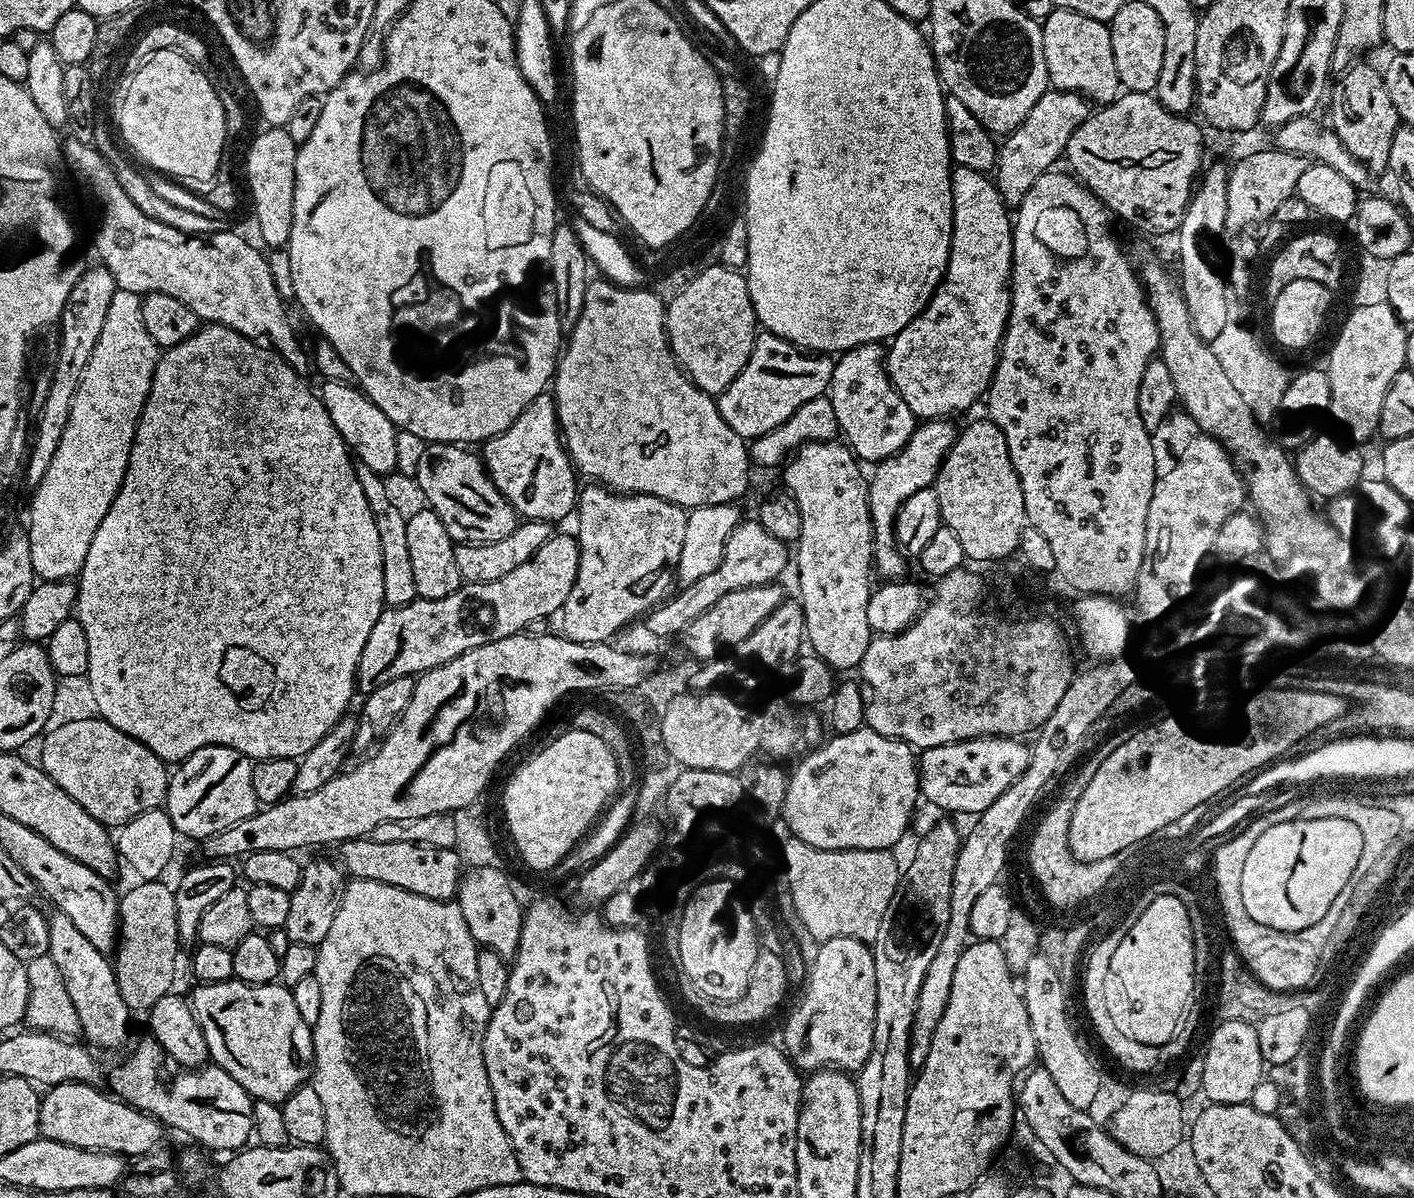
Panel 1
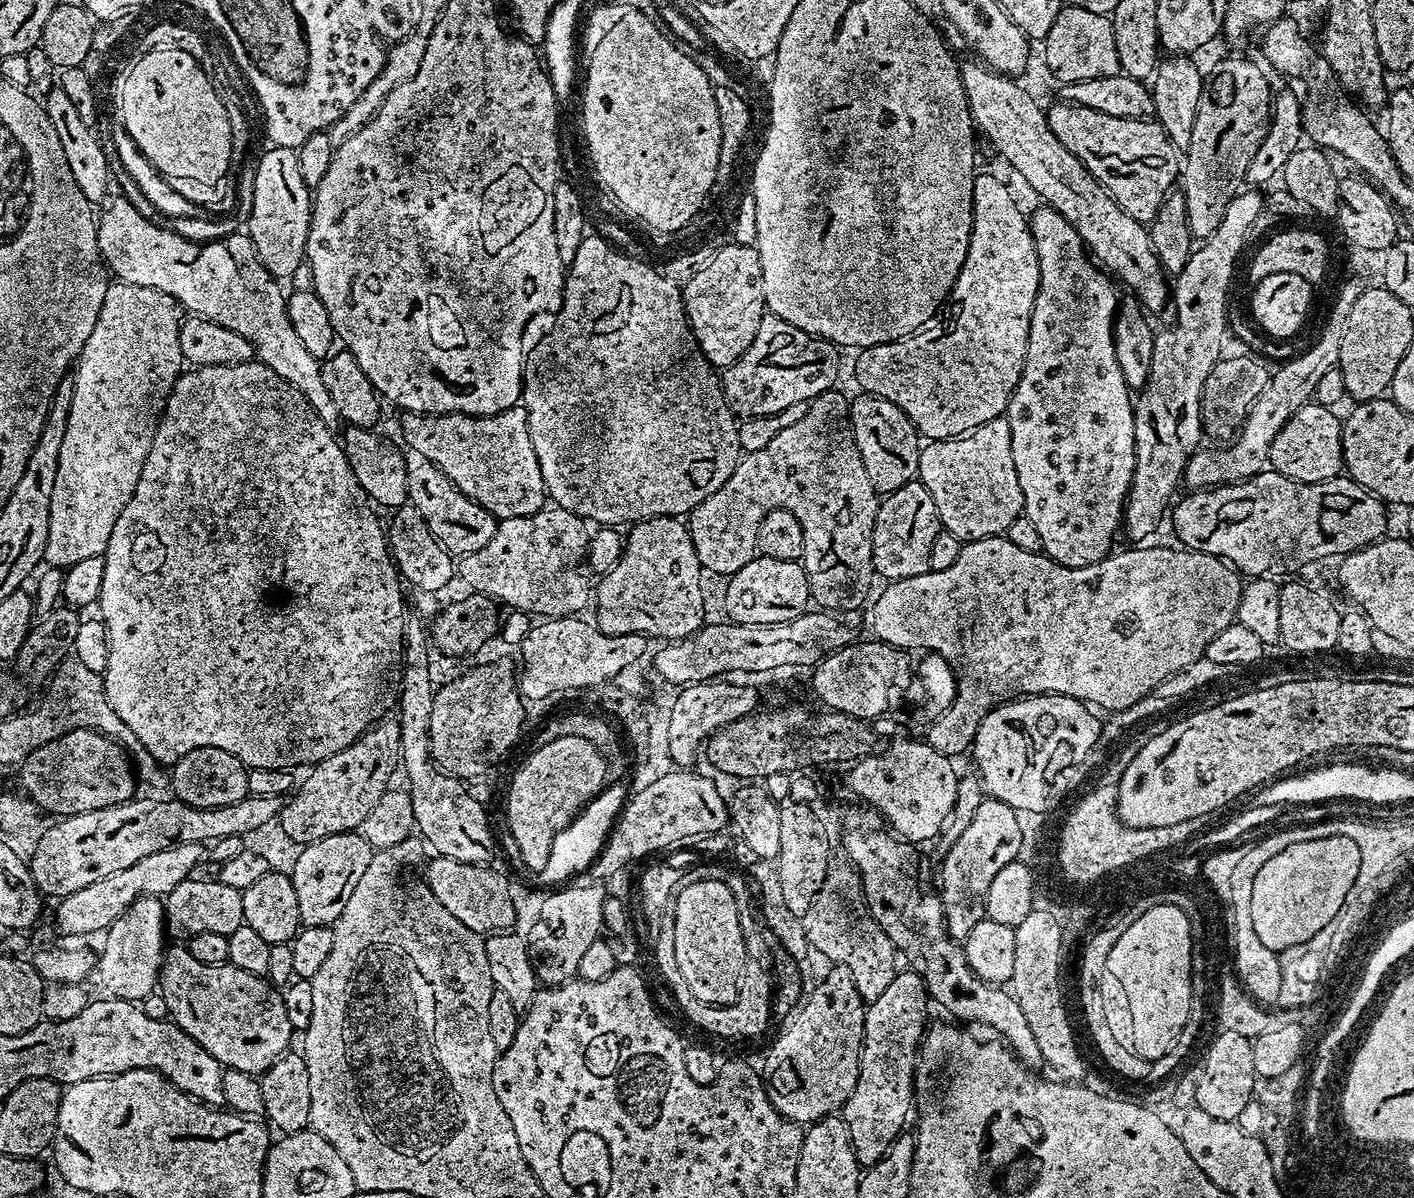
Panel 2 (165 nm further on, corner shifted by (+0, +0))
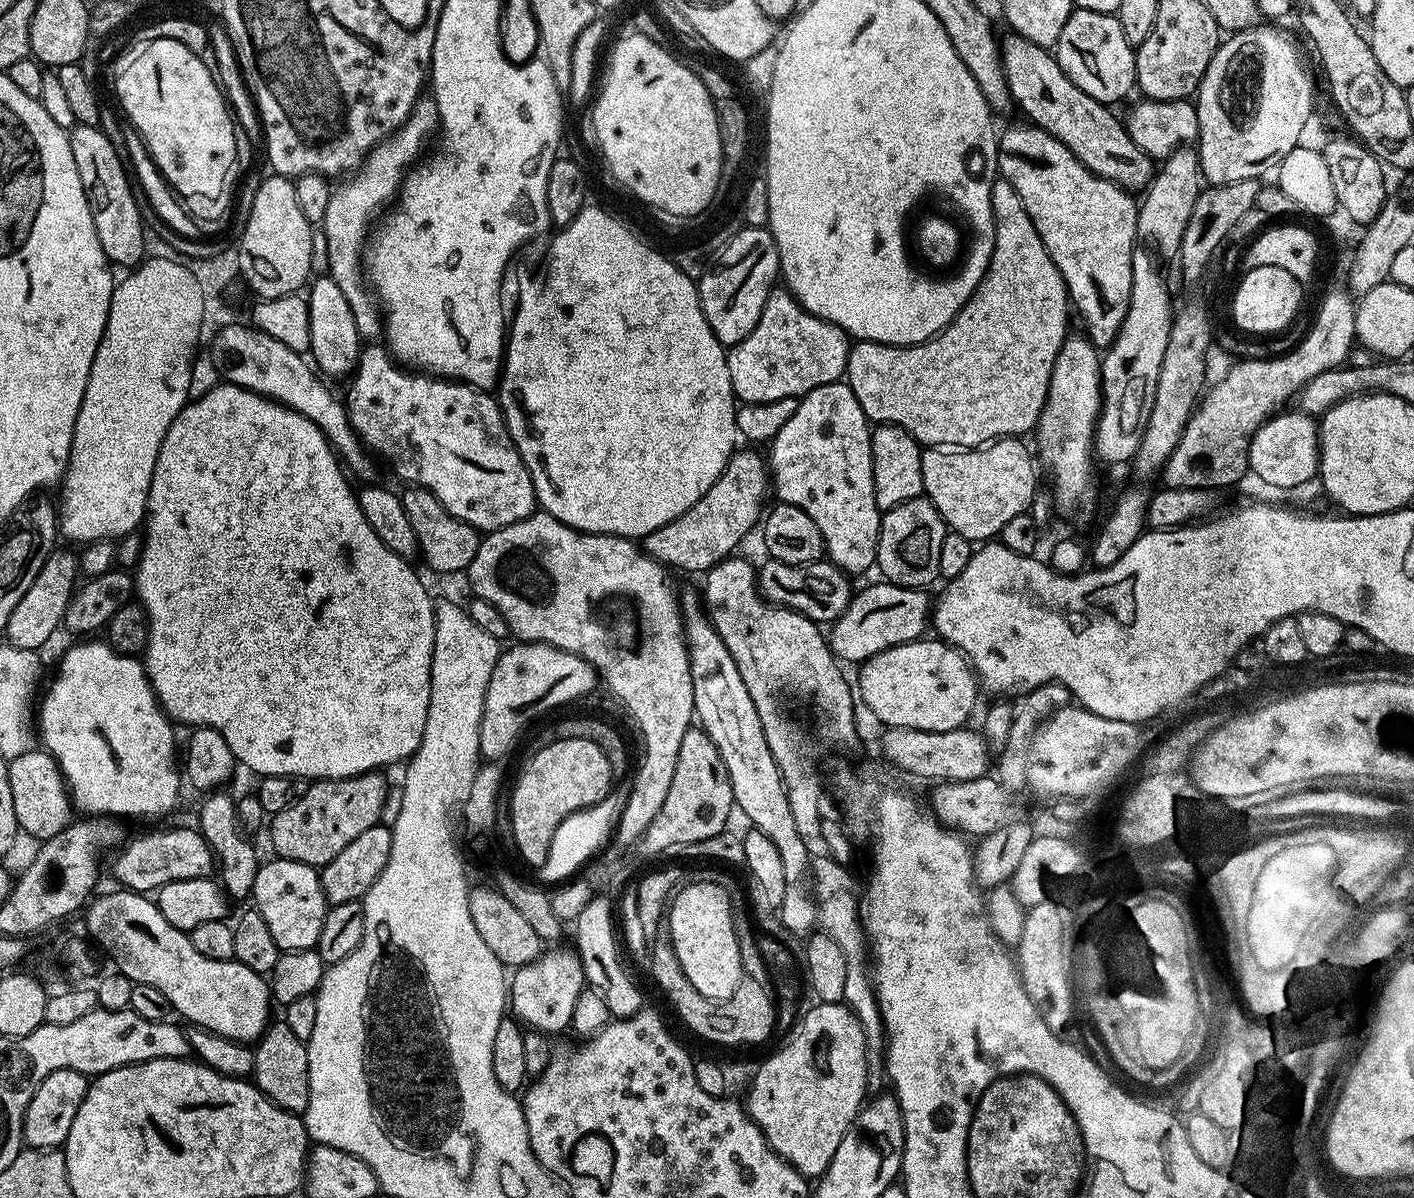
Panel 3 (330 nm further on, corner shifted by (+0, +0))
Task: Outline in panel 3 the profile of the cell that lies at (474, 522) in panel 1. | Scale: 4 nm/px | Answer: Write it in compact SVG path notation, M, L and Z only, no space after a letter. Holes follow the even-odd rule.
M415 486L405 489L402 492L404 509L406 518L410 518L410 526L414 526L419 555L424 555L425 562L436 572L463 573L474 562L474 554L478 554L481 533L466 522L454 518L454 514L447 512L430 490Z

